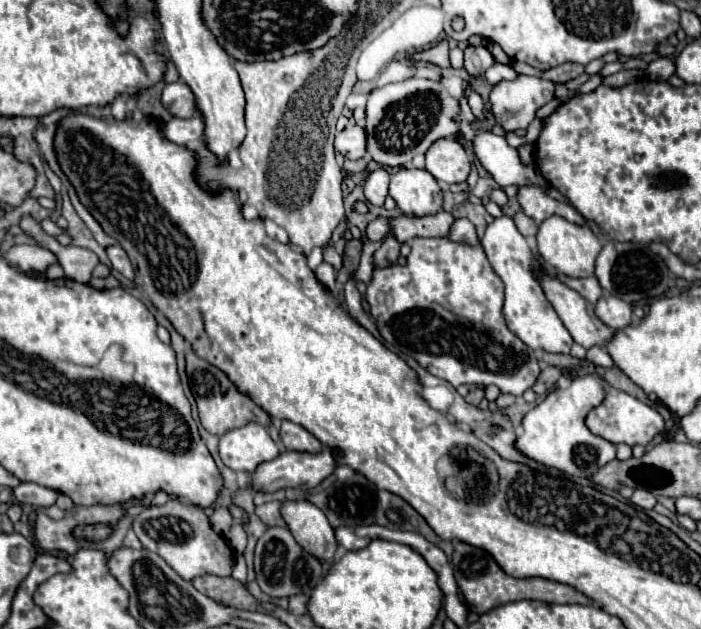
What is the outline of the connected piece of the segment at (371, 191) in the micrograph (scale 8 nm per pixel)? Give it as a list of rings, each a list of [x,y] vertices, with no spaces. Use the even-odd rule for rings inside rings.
[[[384,168],[370,172],[370,176],[364,182],[364,194],[370,204],[384,206],[384,200],[388,196],[388,182],[390,182],[390,174]]]

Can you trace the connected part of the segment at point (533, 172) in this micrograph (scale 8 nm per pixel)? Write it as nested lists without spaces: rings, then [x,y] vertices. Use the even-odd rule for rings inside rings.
[[[478,132],[470,136],[470,148],[500,186],[548,186],[534,164],[524,166],[520,162],[518,150],[510,148],[502,136],[496,136],[492,132]]]

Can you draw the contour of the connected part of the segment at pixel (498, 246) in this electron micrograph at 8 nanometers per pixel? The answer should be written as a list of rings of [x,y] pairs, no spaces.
[[[502,216],[502,218],[496,218],[488,228],[486,228],[486,234],[482,238],[482,246],[484,246],[484,252],[490,260],[490,266],[492,270],[500,276],[500,280],[504,282],[504,318],[506,318],[506,324],[510,328],[510,332],[514,332],[526,346],[530,346],[532,350],[546,350],[546,352],[556,352],[556,354],[570,354],[570,346],[574,344],[572,336],[566,332],[564,324],[560,322],[556,310],[552,308],[552,304],[548,302],[544,290],[542,290],[542,284],[540,284],[540,274],[552,274],[556,276],[552,270],[548,270],[542,262],[542,258],[528,246],[526,238],[516,230],[514,222],[510,216]]]

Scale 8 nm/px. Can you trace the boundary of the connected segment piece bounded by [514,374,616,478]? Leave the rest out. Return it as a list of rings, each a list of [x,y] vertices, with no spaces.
[[[596,376],[574,378],[568,388],[552,390],[544,402],[532,408],[522,420],[522,436],[514,446],[520,454],[540,462],[546,468],[556,468],[570,478],[592,478],[602,466],[616,458],[616,446],[604,442],[604,438],[592,434],[584,426],[586,414],[598,406],[604,398],[604,386]]]

